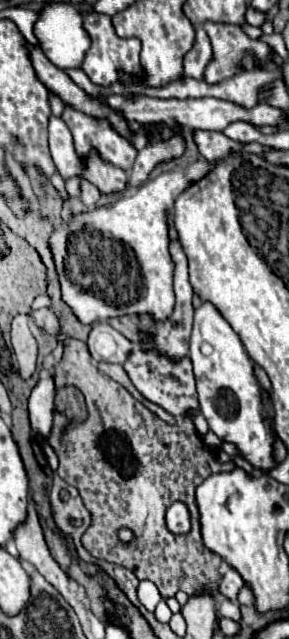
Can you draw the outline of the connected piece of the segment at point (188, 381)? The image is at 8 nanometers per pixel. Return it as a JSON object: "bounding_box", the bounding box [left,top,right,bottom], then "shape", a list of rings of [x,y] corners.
{"bounding_box":[124,348,198,416],"shape":[[[136,348],[124,364],[132,384],[136,390],[150,402],[162,406],[172,416],[186,416],[190,410],[198,410],[196,384],[192,374],[190,358],[182,358],[182,362],[170,362],[170,358],[162,358],[162,354],[154,354],[154,350]]]}

